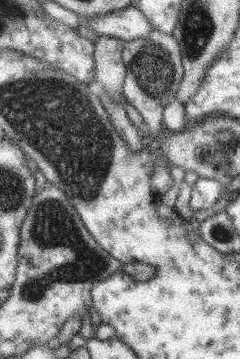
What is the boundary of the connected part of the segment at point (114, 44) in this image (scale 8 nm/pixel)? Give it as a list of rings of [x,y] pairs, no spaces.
[[[100,35],[94,41],[94,79],[111,96],[113,101],[122,104],[120,85],[126,72],[123,60],[124,41]]]

